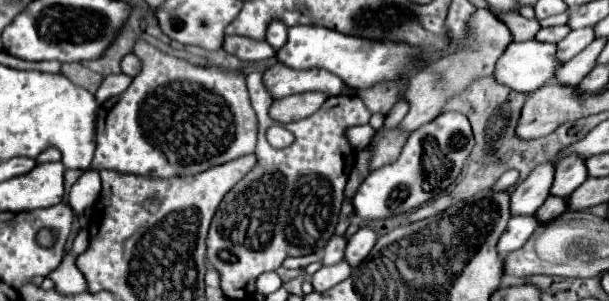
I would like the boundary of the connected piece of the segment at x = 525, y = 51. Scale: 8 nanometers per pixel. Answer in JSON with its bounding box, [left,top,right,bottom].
[494,40,558,94]

